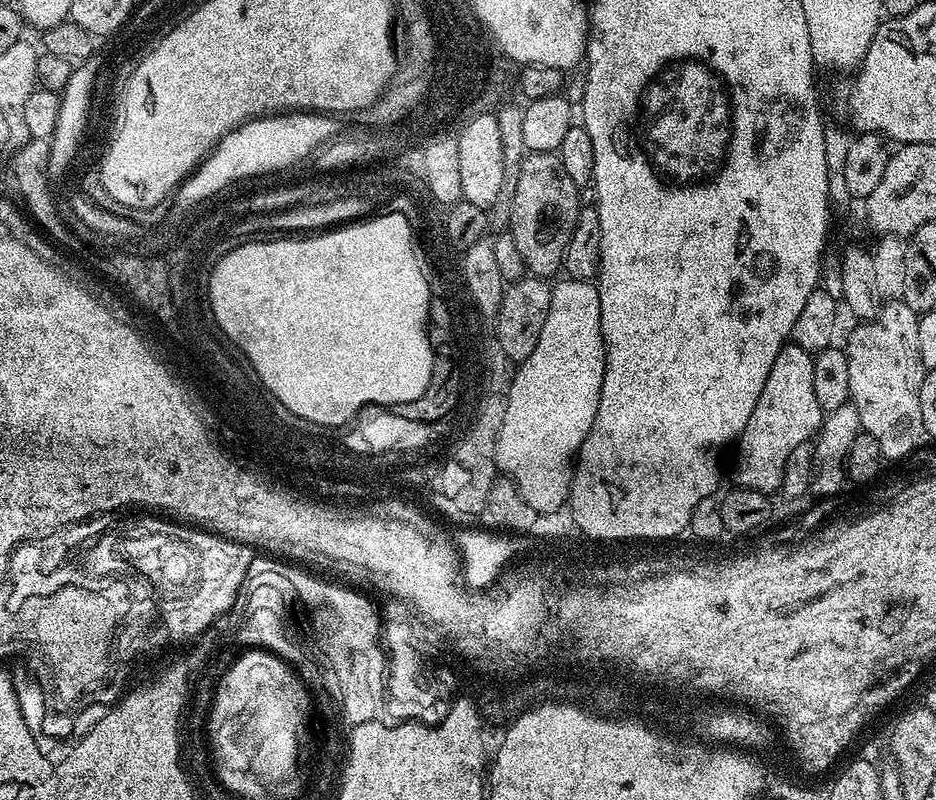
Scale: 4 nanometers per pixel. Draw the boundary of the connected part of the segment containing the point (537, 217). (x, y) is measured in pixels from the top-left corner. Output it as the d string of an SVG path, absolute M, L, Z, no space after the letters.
M552 154L525 155L512 192L512 228L510 235L518 242L525 269L533 277L549 278L561 271L564 251L580 217L581 189L564 173L564 167Z

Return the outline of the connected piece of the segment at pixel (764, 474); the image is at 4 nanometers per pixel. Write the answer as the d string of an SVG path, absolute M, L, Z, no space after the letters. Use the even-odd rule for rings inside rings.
M788 342L774 358L766 386L735 441L736 481L741 488L755 492L774 494L780 492L782 474L786 462L798 446L808 444L819 433L825 412L818 406L814 395L813 353L802 350L802 346Z

